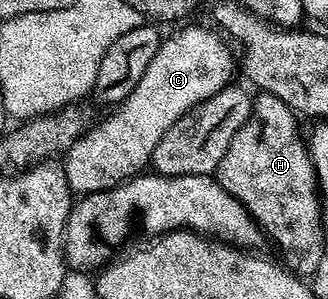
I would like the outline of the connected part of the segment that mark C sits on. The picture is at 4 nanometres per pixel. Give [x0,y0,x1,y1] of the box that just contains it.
[62,23,228,197]

